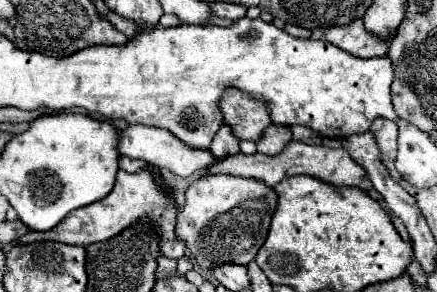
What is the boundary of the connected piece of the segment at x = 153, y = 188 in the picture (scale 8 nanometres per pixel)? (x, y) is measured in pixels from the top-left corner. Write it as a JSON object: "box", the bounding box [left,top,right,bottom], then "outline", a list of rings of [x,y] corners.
{"box":[18,170,184,260],"outline":[[[120,170],[112,194],[108,194],[104,200],[90,204],[88,208],[70,212],[56,228],[52,228],[52,232],[28,232],[28,234],[20,236],[18,242],[28,244],[32,240],[54,240],[54,242],[62,242],[62,244],[88,246],[88,244],[110,240],[112,236],[118,236],[124,228],[130,228],[138,220],[148,220],[160,234],[160,254],[178,260],[180,256],[184,256],[184,242],[178,240],[174,234],[176,212],[178,212],[176,202],[170,198],[170,194],[162,188],[162,182],[158,182],[152,172],[140,170],[140,172],[128,174],[128,172]]]}

